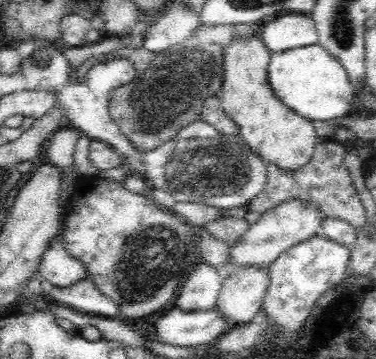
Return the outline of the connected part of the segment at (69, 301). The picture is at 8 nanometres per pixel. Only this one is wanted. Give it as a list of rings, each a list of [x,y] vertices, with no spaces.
[[[87,272],[71,286],[53,286],[48,296],[48,299],[50,298],[54,298],[61,306],[67,304],[71,308],[79,308],[81,312],[89,312],[89,314],[117,316],[120,312],[117,303],[113,302],[112,298],[107,298],[97,288]]]

